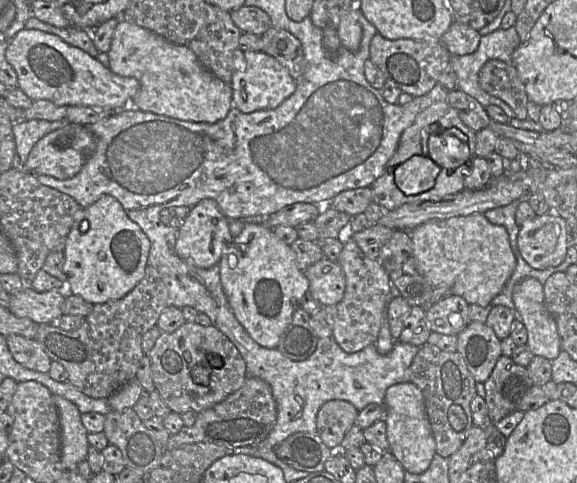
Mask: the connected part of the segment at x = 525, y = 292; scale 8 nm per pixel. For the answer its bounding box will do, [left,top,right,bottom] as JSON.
[512,278,561,359]

